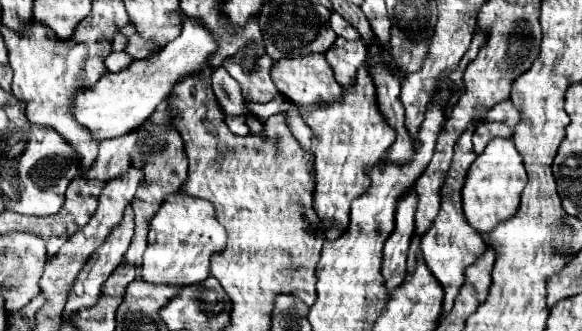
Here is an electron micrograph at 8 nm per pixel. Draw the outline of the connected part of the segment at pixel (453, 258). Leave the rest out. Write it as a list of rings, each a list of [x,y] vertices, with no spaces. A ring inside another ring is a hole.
[[[470,122],[466,132],[458,138],[446,182],[444,182],[444,186],[440,190],[442,208],[440,208],[438,216],[434,218],[434,222],[430,224],[430,230],[426,230],[420,236],[420,248],[424,252],[424,260],[426,260],[428,268],[432,270],[432,274],[444,286],[444,296],[446,296],[444,312],[448,312],[452,308],[452,300],[454,300],[454,296],[460,292],[460,288],[464,284],[464,270],[470,264],[474,264],[478,256],[482,256],[486,252],[486,242],[482,240],[482,236],[472,226],[466,226],[466,220],[462,218],[462,206],[460,206],[462,204],[460,202],[460,190],[462,190],[464,178],[466,178],[466,172],[468,172],[470,164],[476,160],[476,152],[472,150],[472,134],[474,134],[476,126],[478,126],[478,122]]]

